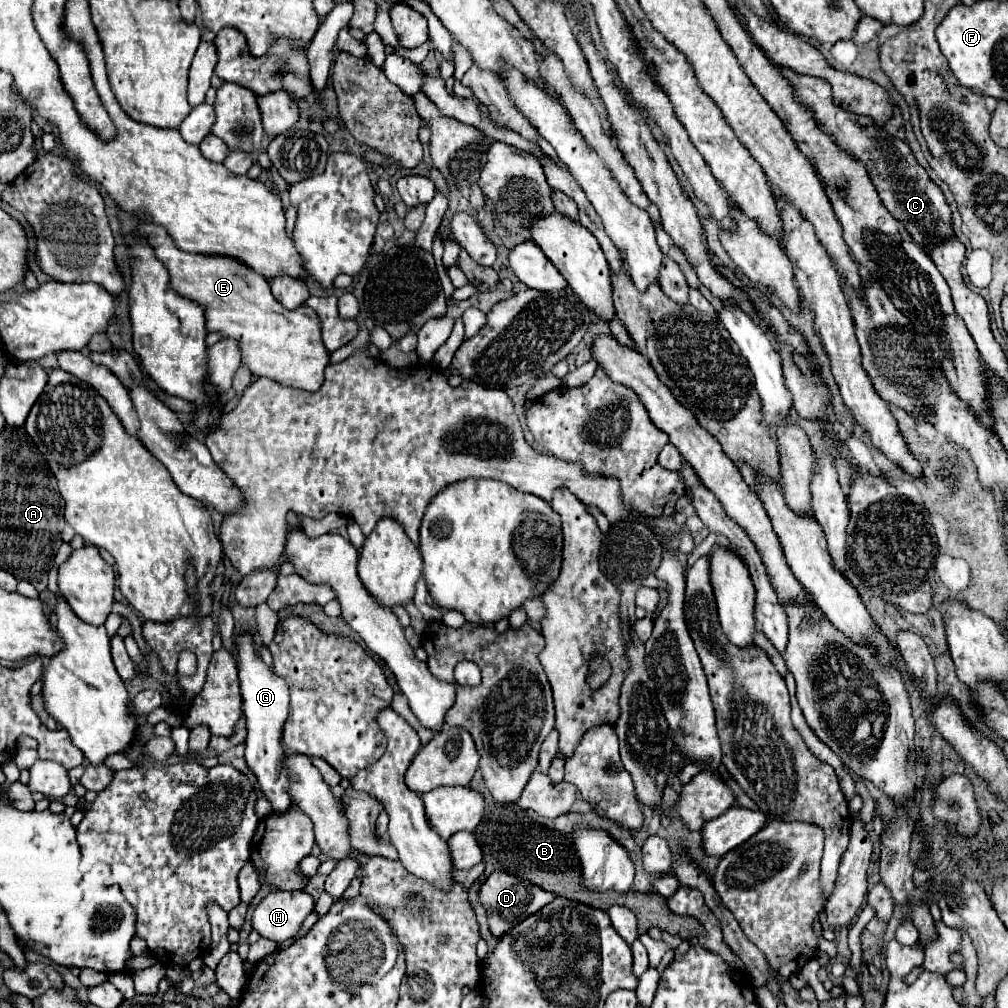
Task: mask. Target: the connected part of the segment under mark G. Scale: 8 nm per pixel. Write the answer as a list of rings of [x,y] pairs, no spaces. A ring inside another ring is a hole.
[[[249,635],[239,637],[239,681],[241,681],[241,695],[243,707],[247,717],[247,741],[245,741],[245,763],[257,777],[263,797],[271,803],[273,813],[285,813],[289,809],[289,777],[281,767],[281,757],[285,749],[281,745],[281,729],[287,719],[289,707],[289,691],[287,683],[277,677],[269,665],[255,655],[253,643]]]

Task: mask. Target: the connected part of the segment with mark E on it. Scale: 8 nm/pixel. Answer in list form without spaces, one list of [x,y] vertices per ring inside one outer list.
[[[141,225],[141,237],[145,237],[155,249],[155,257],[167,267],[169,289],[205,309],[207,333],[219,331],[223,339],[237,341],[241,363],[249,367],[253,377],[267,377],[281,385],[305,391],[317,391],[321,387],[329,353],[321,341],[321,327],[311,307],[301,305],[293,311],[285,309],[269,291],[265,277],[235,257],[173,249],[173,241],[163,227]]]

